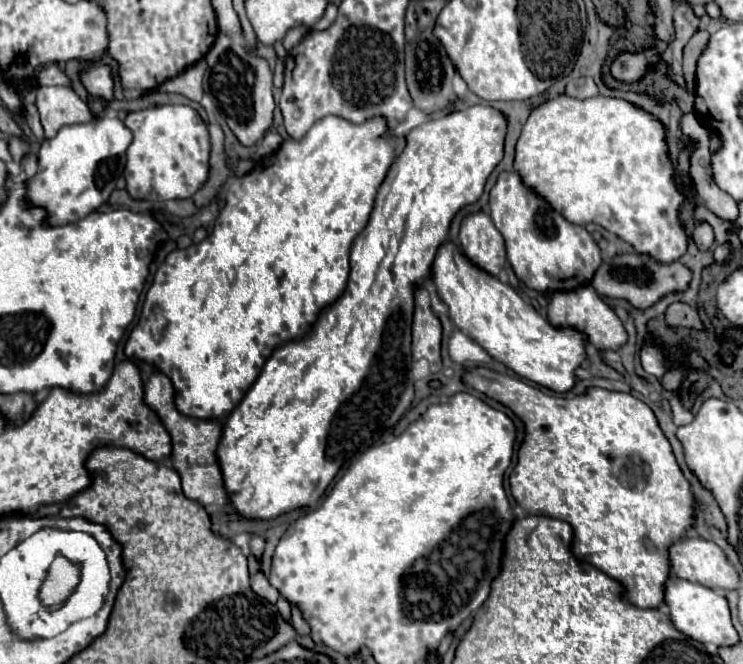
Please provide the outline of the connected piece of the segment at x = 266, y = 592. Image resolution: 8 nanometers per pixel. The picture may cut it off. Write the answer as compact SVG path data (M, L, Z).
M264 572L252 574L252 590L254 590L256 594L264 596L264 598L266 598L268 602L272 602L272 604L276 604L278 596L280 596L280 592L268 582L268 578L264 576Z

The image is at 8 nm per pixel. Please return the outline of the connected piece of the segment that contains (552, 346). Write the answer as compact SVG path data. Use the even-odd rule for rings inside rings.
M446 242L438 250L432 266L434 284L450 310L450 318L460 332L480 344L494 360L512 368L518 376L564 394L576 384L576 368L588 358L588 336L570 326L552 326L530 304L526 304L512 286L476 268L460 250Z

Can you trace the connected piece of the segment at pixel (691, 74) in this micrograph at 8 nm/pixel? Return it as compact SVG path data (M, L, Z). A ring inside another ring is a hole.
M698 30L684 48L684 78L686 78L686 86L690 94L694 94L696 90L696 64L708 44L708 38L710 34L706 30Z

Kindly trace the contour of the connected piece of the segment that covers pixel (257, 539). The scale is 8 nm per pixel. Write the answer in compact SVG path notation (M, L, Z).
M250 536L250 554L252 554L256 560L262 558L264 546L266 546L266 538L262 538L262 536Z

